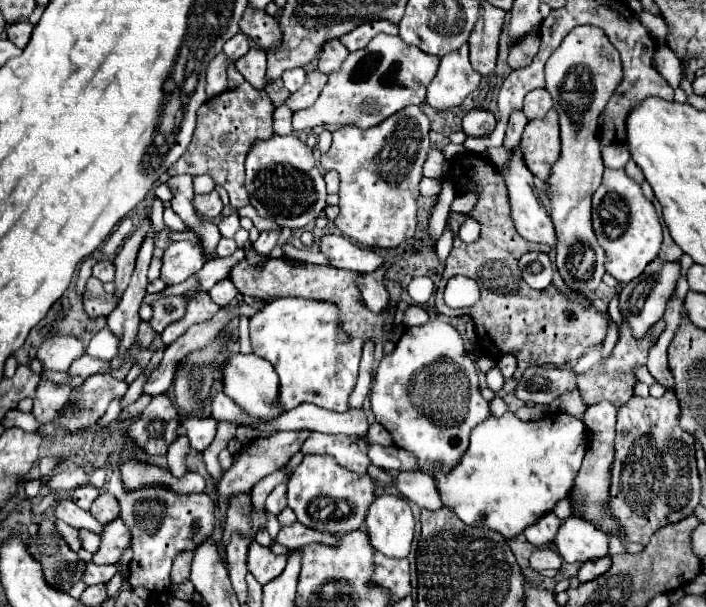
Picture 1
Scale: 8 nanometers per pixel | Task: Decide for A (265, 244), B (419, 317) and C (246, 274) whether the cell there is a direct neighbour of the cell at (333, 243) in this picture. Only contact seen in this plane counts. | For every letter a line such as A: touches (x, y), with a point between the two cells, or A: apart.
A: apart
B: apart
C: touches (345, 269)

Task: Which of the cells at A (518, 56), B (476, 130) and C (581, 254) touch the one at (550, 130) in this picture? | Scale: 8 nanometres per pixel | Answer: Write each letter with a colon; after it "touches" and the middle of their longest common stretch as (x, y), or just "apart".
A: apart
B: apart
C: touches (559, 140)

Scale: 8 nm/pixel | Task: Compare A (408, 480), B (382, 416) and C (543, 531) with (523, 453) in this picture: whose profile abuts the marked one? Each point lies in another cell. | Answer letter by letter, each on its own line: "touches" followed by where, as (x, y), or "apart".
A: touches (436, 487)
B: touches (464, 452)
C: touches (535, 520)

